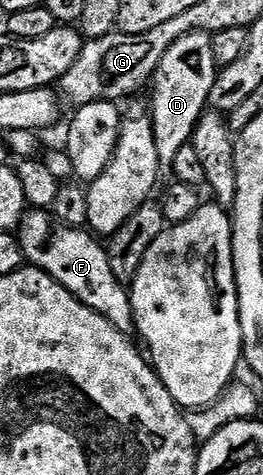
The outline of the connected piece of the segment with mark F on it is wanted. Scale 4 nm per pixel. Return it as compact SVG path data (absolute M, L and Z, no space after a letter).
M27 210L16 228L18 244L22 246L22 258L31 267L48 273L76 301L88 305L113 327L127 333L135 330L134 310L127 284L116 281L105 246L89 230L65 227L50 211Z

